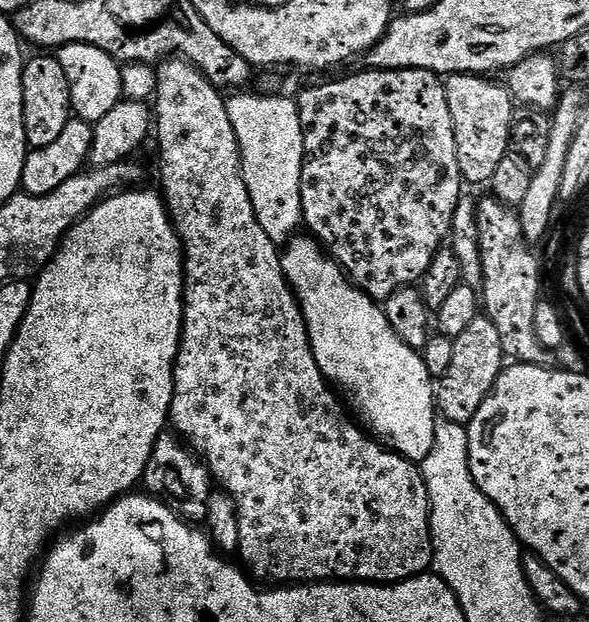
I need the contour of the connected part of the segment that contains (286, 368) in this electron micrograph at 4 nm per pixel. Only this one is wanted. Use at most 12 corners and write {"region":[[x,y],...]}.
{"region":[[155,67],[184,248],[170,422],[264,584],[432,565],[421,467],[348,419],[225,95]]}

